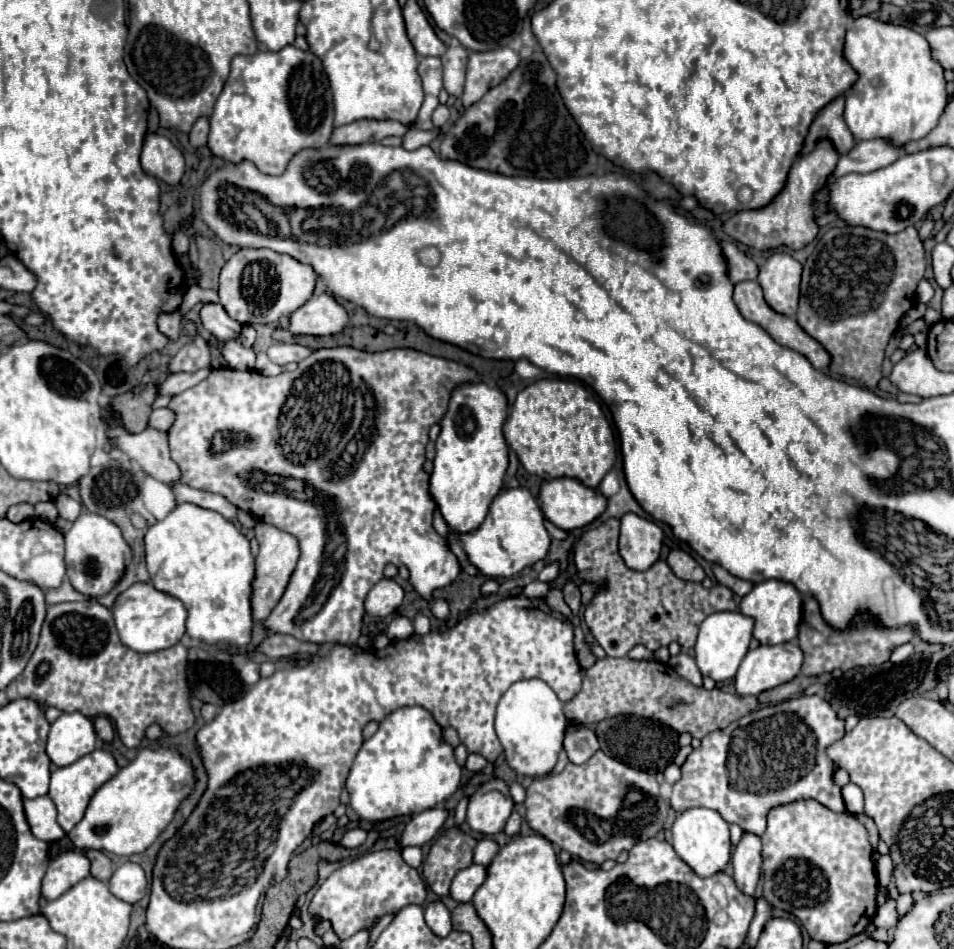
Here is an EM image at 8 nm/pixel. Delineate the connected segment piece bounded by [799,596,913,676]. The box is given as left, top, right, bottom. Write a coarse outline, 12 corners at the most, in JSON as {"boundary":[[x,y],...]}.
{"boundary":[[803,598],[801,672],[879,666],[913,640],[913,628],[879,630],[857,616],[849,632],[825,624]]}

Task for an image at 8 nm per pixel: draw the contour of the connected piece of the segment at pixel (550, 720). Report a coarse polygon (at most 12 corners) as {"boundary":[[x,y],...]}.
{"boundary":[[543,680],[513,684],[495,732],[509,768],[547,776],[563,750],[563,702]]}

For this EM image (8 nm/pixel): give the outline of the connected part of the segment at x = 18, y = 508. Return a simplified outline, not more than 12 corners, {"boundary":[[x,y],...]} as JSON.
{"boundary":[[15,504],[7,510],[7,518],[21,522],[33,518],[31,504]]}

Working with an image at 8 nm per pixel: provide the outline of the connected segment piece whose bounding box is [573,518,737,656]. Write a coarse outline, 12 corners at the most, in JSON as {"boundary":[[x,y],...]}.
{"boundary":[[619,520],[575,544],[577,576],[597,586],[585,624],[609,656],[679,642],[735,610],[657,560],[629,570]]}

